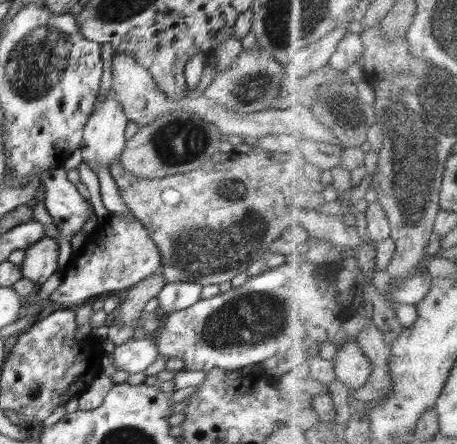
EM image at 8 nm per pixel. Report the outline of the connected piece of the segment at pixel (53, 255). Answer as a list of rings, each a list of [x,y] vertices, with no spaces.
[[[44,237],[24,252],[25,256],[20,265],[22,276],[34,283],[42,285],[49,276],[59,271],[59,246],[55,239]]]

